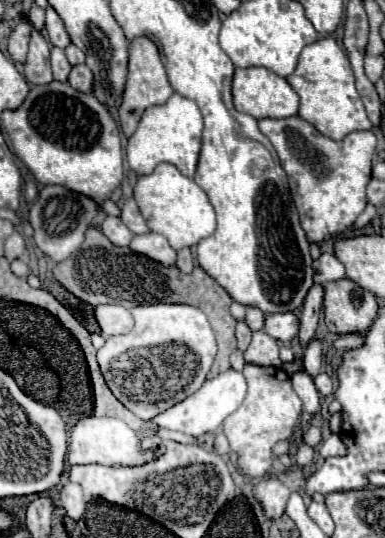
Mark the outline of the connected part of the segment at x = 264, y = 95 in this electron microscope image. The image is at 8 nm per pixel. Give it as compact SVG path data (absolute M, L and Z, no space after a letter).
M237 68L233 76L233 104L237 112L251 114L253 118L287 118L299 110L299 96L289 82L267 68Z

